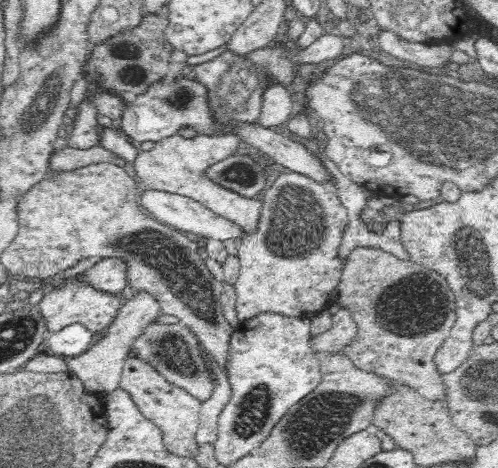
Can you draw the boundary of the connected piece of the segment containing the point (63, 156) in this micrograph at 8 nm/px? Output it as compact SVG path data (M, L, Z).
M97 144L88 149L67 146L61 150L55 150L49 163L51 163L51 173L58 173L58 171L70 171L70 169L95 163L110 163L112 160L112 152Z

